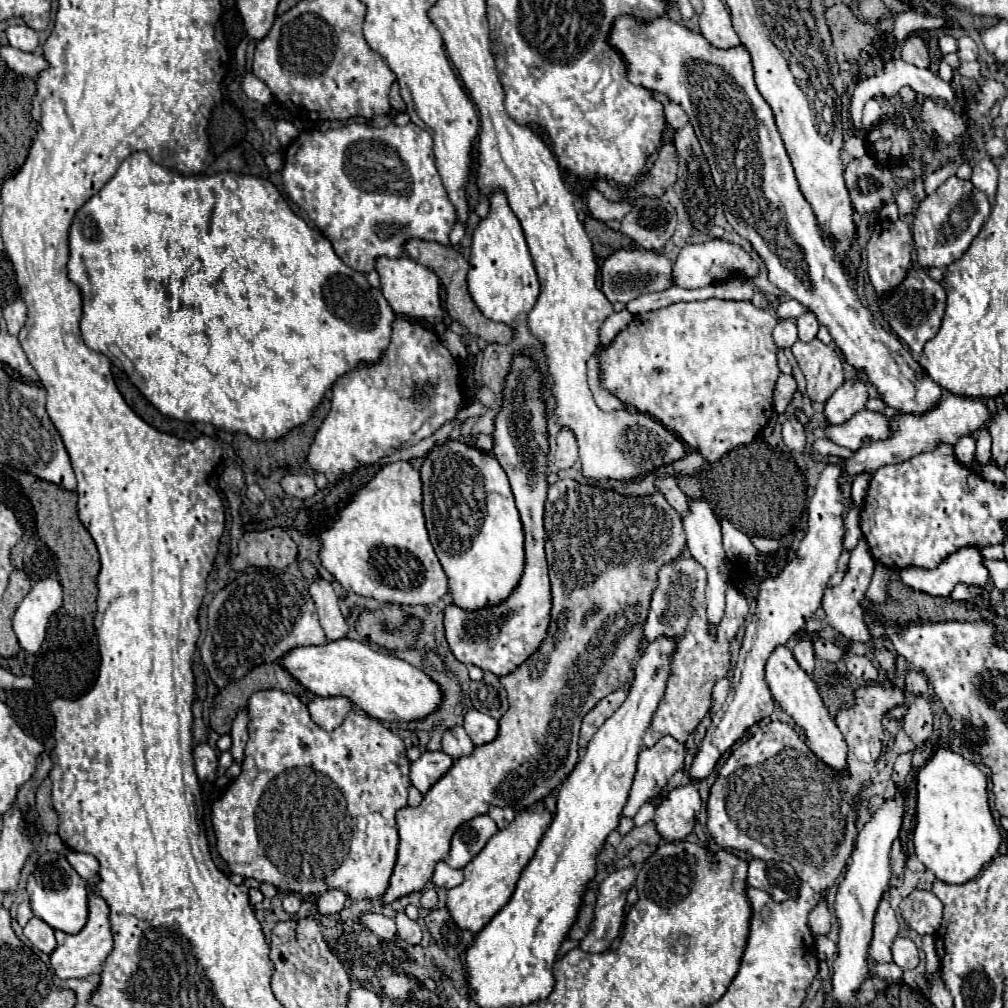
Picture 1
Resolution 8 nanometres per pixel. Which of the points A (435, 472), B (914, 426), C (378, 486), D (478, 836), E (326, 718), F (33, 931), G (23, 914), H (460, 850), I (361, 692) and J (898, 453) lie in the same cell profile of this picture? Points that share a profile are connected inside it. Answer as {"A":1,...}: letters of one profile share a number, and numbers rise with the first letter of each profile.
{"A":1,"B":2,"C":3,"D":4,"E":5,"F":6,"G":7,"H":4,"I":8,"J":2}

